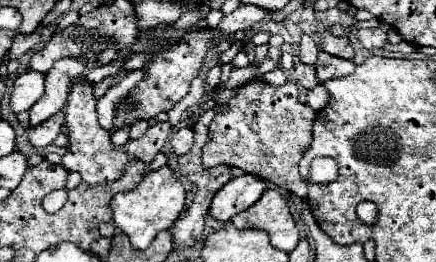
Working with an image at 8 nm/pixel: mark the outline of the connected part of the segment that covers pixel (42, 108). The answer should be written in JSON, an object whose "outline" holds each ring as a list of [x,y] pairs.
{"outline":[[[83,59],[55,61],[55,67],[47,73],[47,79],[45,79],[45,95],[29,109],[31,127],[47,121],[51,115],[55,115],[65,107],[69,85],[71,81],[77,81],[85,73],[85,65],[87,63]]]}

